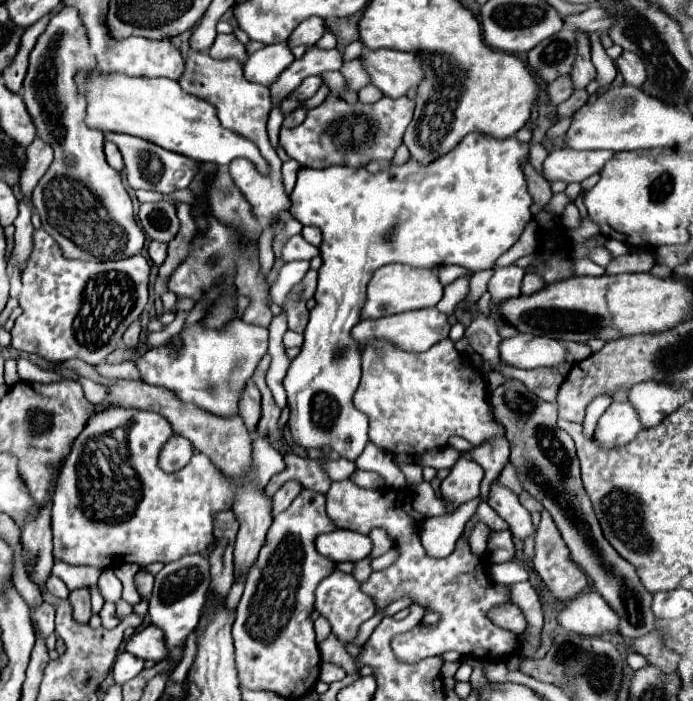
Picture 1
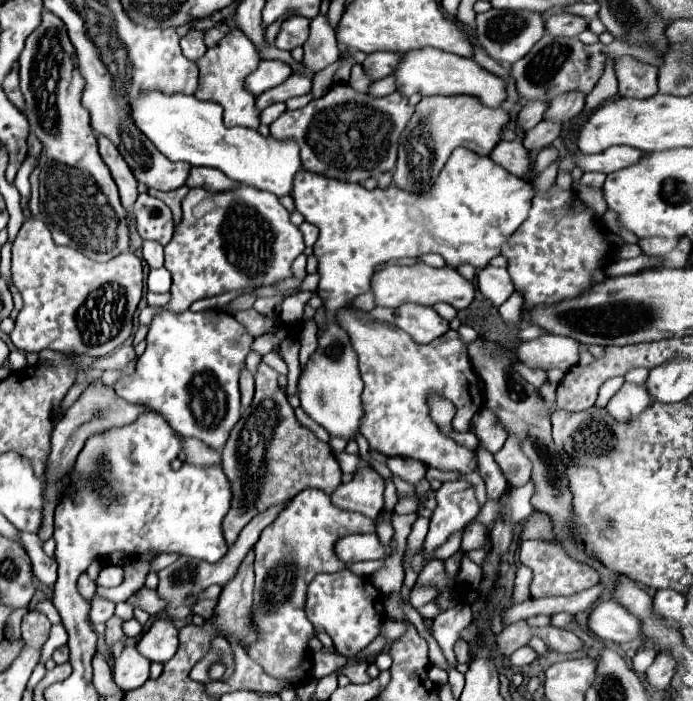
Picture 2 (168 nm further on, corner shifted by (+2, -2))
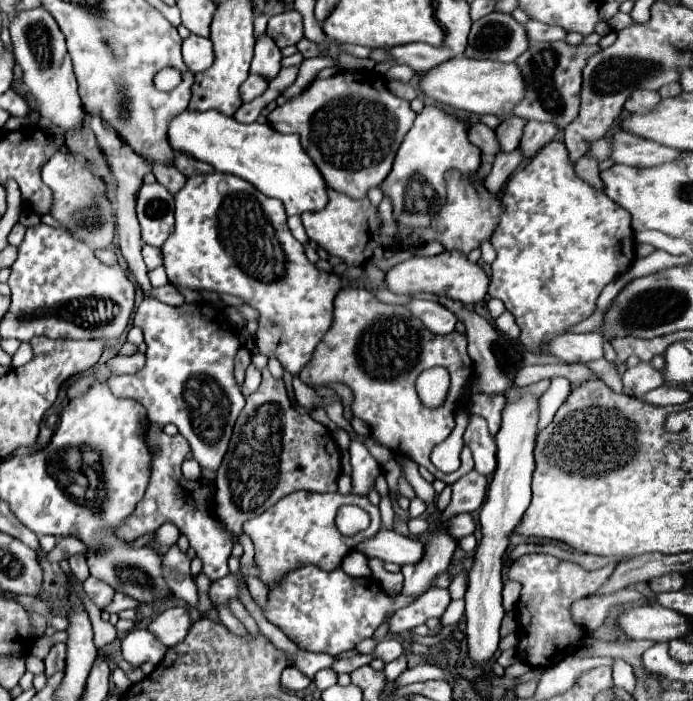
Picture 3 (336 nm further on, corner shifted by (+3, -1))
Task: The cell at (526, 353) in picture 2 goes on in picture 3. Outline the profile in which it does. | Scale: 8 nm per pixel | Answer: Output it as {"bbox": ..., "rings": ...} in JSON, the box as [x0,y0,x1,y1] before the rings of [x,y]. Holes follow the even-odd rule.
{"bbox":[545,333,603,363],"rings":[[[565,333],[545,345],[545,353],[563,363],[589,363],[603,357],[601,333]]]}

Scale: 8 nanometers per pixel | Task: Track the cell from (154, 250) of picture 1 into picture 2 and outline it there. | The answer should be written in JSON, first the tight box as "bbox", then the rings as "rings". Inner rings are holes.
{"bbox":[142,242,164,268],"rings":[[[144,242],[142,254],[144,254],[144,260],[150,268],[162,268],[164,266],[164,248],[158,242]]]}

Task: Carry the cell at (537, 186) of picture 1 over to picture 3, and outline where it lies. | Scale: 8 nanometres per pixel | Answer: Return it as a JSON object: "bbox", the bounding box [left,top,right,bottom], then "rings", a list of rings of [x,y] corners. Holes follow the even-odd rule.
{"bbox":[469,123,501,157],"rings":[[[473,123],[473,125],[469,127],[469,131],[471,131],[471,133],[469,133],[469,139],[471,139],[477,147],[481,147],[481,151],[483,151],[485,155],[495,157],[495,155],[501,151],[495,131],[491,131],[487,125],[483,125],[483,123]]]}

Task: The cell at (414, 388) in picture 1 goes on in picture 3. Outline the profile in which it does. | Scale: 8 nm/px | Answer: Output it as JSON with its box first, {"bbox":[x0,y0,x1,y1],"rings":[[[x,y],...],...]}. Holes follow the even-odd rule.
{"bbox":[299,289,474,485],"rings":[[[343,289],[335,297],[333,325],[315,347],[311,361],[299,373],[301,381],[313,387],[327,387],[333,383],[345,383],[353,389],[355,401],[351,411],[357,419],[369,425],[371,435],[391,449],[413,459],[417,465],[427,467],[435,479],[447,485],[474,469],[471,450],[464,445],[460,453],[460,467],[453,473],[441,473],[430,461],[434,443],[455,427],[455,409],[467,401],[467,385],[473,377],[473,361],[467,355],[467,337],[463,333],[433,335],[421,321],[409,317],[403,305],[385,305],[373,297],[367,289]],[[441,365],[451,375],[451,389],[443,407],[427,409],[421,405],[415,379],[423,369]]]}

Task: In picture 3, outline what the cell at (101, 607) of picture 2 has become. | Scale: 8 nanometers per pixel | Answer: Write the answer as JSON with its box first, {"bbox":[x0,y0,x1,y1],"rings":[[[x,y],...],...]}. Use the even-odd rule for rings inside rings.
{"bbox":[85,577,115,609],"rings":[[[89,577],[87,581],[85,581],[85,593],[87,593],[87,597],[99,607],[99,609],[105,609],[109,603],[111,603],[111,599],[113,599],[113,595],[115,595],[115,589],[113,587],[109,587],[109,585],[105,585],[103,581],[97,581],[95,577]]]}

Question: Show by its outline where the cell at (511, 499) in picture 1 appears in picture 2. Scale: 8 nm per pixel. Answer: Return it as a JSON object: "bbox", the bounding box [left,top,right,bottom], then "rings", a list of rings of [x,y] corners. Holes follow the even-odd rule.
{"bbox":[476,444,508,500],"rings":[[[482,444],[476,446],[476,458],[478,458],[478,472],[486,484],[486,492],[490,500],[500,500],[502,494],[508,488],[508,482],[500,470],[500,466],[496,464],[494,456],[490,452],[486,452],[482,448]]]}

